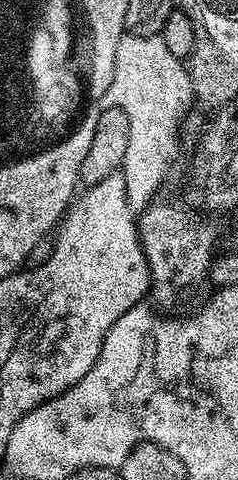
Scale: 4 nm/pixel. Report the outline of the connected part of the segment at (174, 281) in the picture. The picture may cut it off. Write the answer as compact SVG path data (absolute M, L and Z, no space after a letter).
M154 201L137 216L138 236L144 249L144 257L150 270L149 298L155 308L163 312L173 312L173 307L182 307L202 286L207 286L210 278L210 268L216 258L214 251L214 227L201 219L203 216L189 206L181 207L178 203L160 203Z

